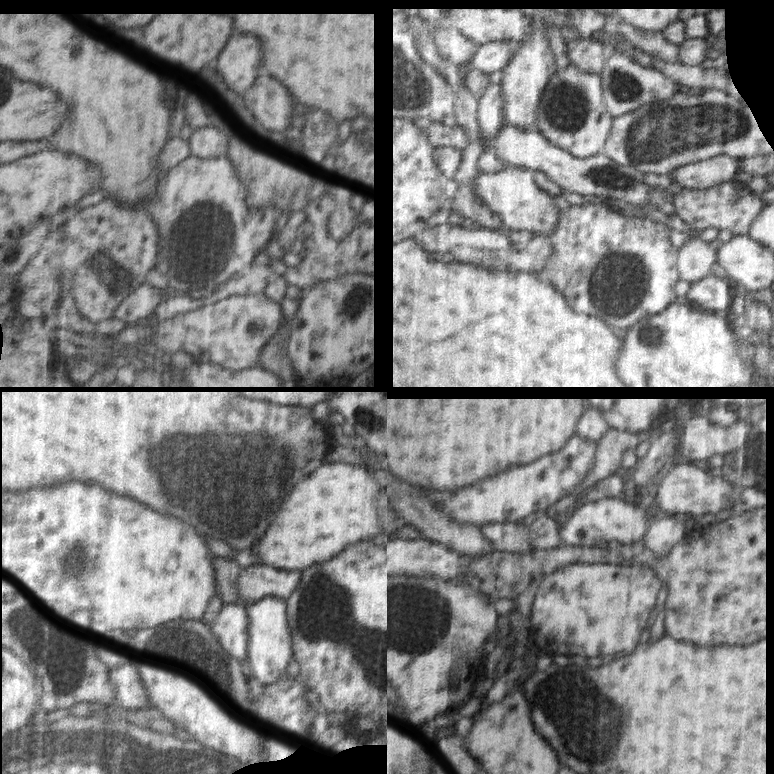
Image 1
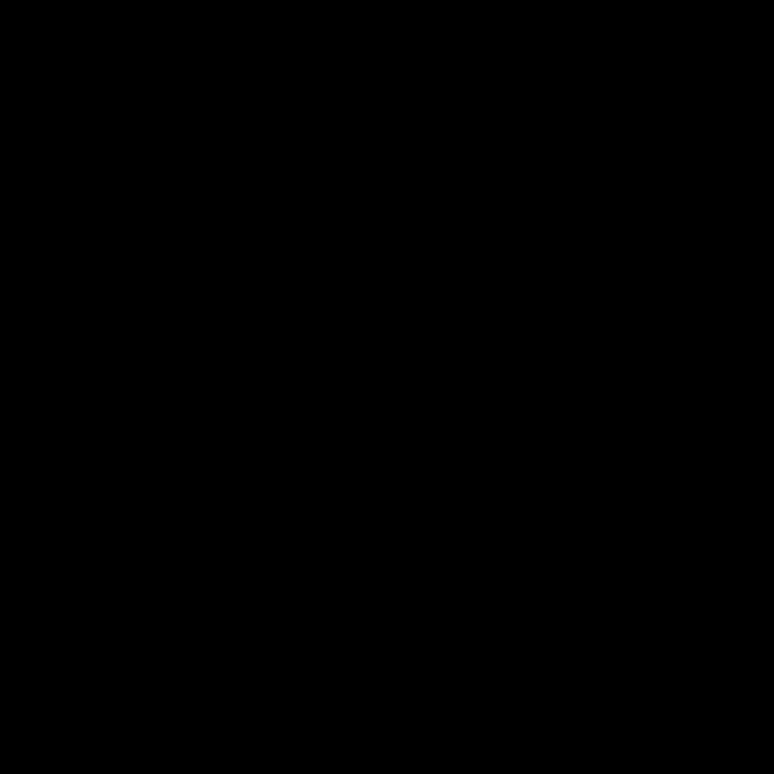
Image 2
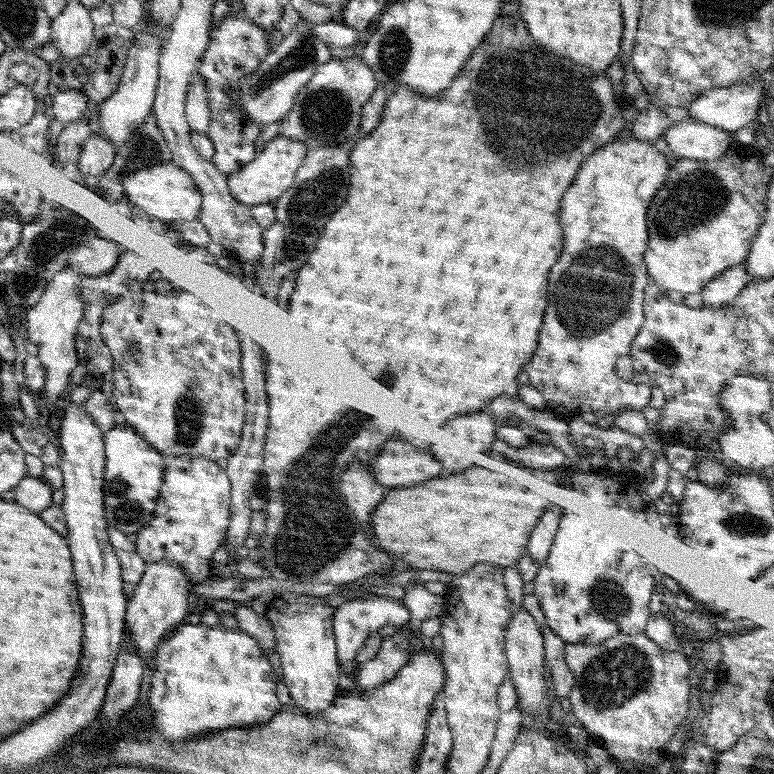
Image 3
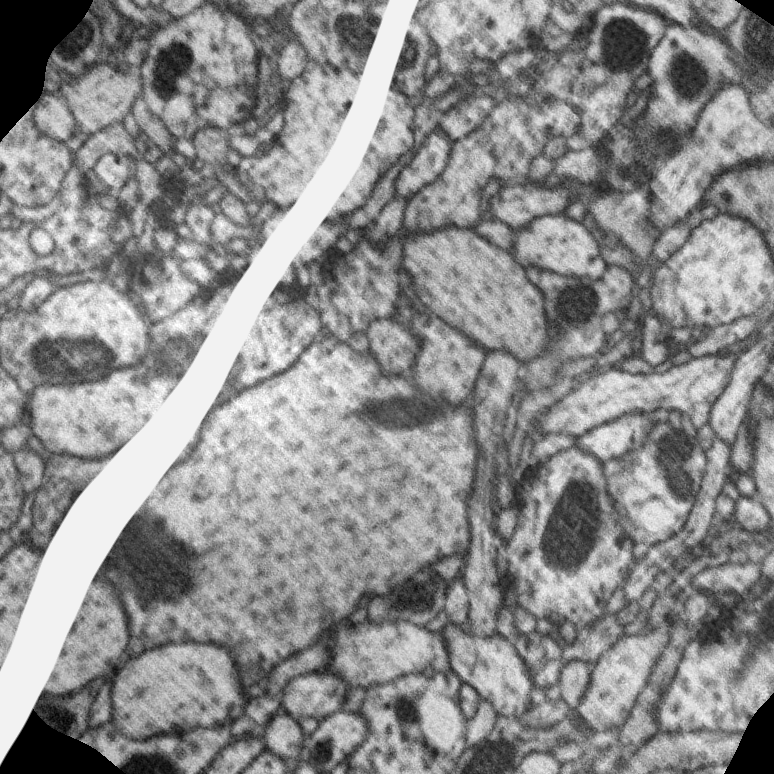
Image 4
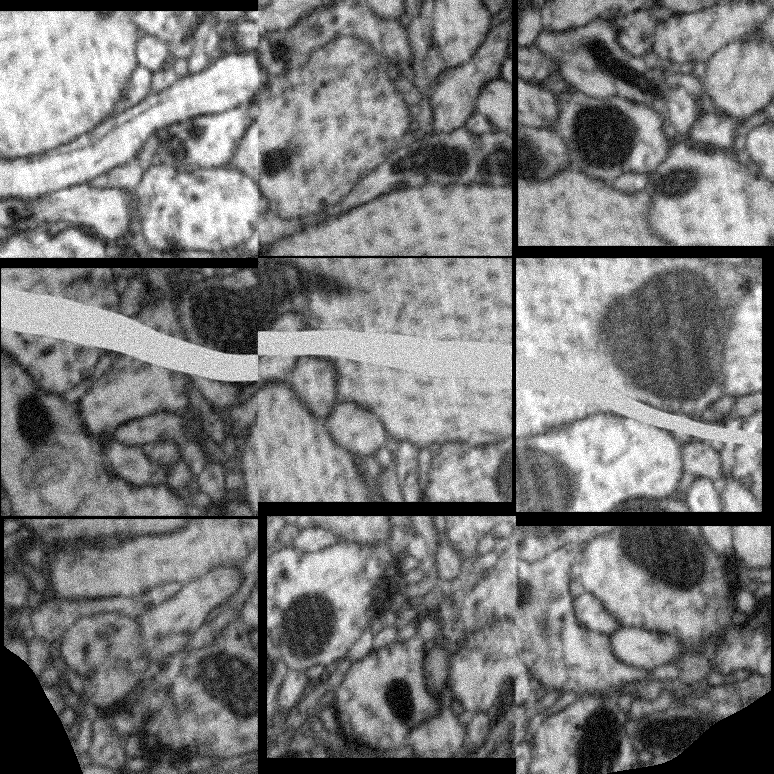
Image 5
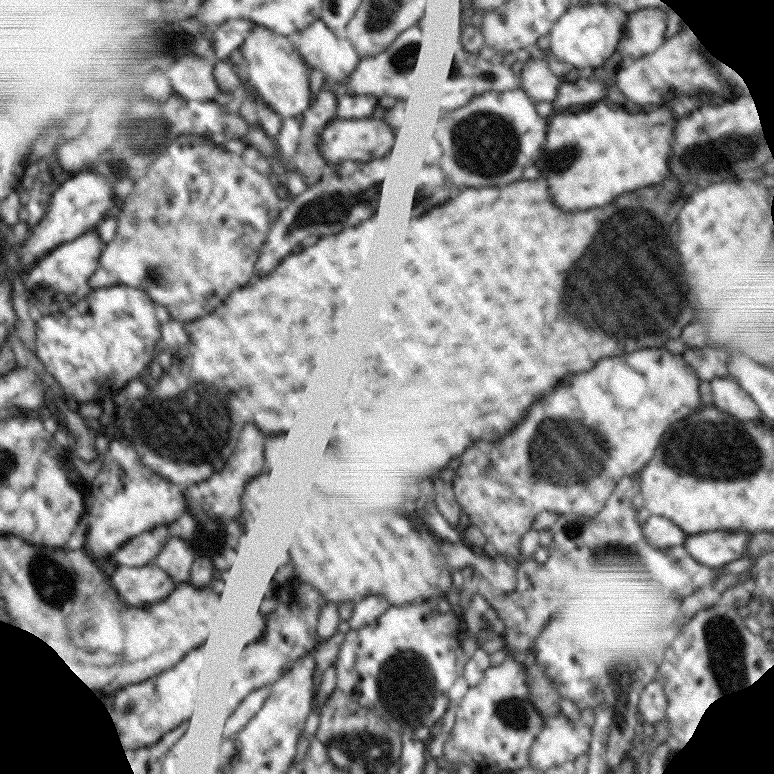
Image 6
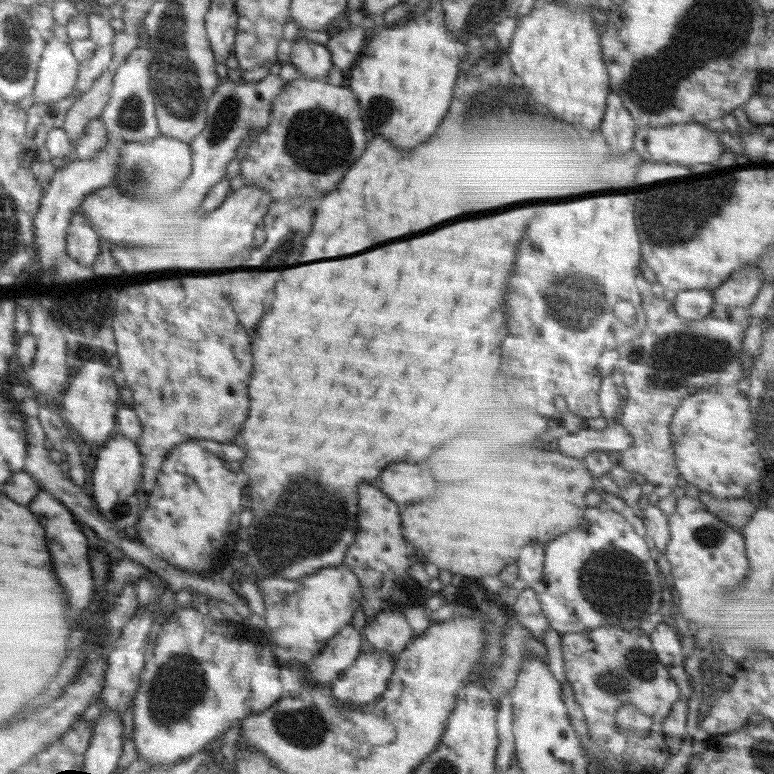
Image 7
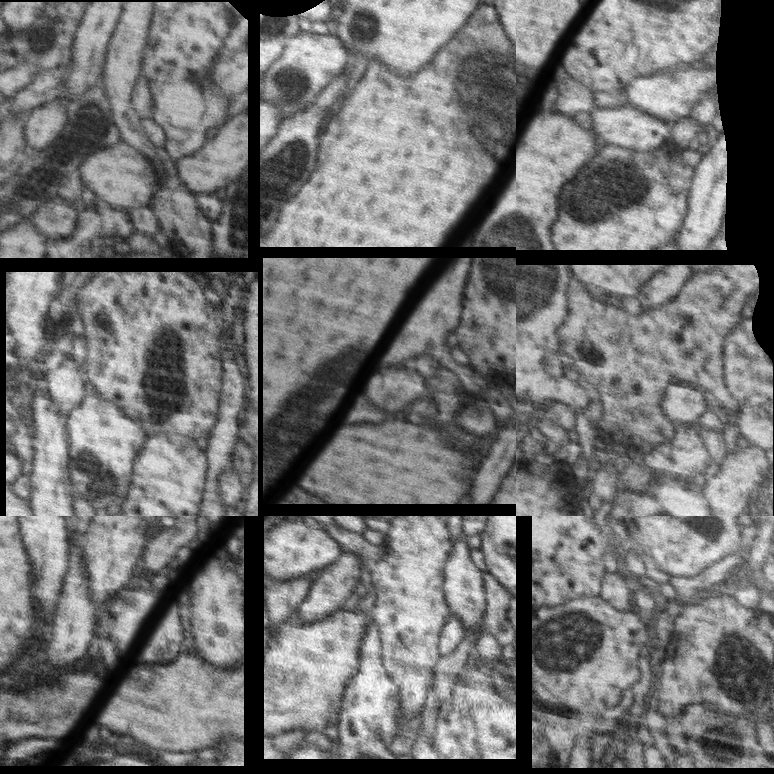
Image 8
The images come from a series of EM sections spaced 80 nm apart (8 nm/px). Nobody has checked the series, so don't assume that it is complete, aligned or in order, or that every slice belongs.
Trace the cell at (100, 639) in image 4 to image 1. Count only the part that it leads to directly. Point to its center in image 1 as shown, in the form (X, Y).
(334, 507)

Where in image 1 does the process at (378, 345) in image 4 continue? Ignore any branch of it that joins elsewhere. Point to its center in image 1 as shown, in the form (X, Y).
(268, 101)

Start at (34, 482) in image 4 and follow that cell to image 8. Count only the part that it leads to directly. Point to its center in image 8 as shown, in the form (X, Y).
(574, 97)

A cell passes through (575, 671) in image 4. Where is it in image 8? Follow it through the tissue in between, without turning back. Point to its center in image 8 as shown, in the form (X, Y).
(56, 219)

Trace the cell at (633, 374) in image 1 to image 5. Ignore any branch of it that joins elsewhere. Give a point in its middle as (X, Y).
(696, 200)

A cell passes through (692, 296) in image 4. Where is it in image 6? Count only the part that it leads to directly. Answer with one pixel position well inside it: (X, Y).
(19, 480)

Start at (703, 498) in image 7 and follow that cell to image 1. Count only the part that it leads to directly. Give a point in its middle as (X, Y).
(275, 358)

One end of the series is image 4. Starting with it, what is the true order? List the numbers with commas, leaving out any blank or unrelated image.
4, 8, 3, 5, 6, 7, 1

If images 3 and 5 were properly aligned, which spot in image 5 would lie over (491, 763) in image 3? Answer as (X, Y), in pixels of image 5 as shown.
(107, 602)

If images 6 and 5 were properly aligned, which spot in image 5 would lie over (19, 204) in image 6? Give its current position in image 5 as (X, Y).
(181, 55)

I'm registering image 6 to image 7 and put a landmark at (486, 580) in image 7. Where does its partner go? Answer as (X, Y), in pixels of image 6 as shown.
(316, 600)

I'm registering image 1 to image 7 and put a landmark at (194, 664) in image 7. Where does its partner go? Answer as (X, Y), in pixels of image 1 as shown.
(441, 633)

